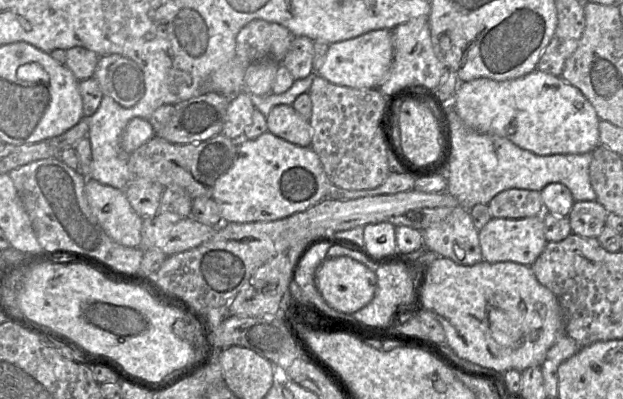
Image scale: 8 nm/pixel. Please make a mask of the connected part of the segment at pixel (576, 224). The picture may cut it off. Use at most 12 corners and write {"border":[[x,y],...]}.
{"border":[[597,201],[574,202],[572,233],[597,238],[607,210]]}

